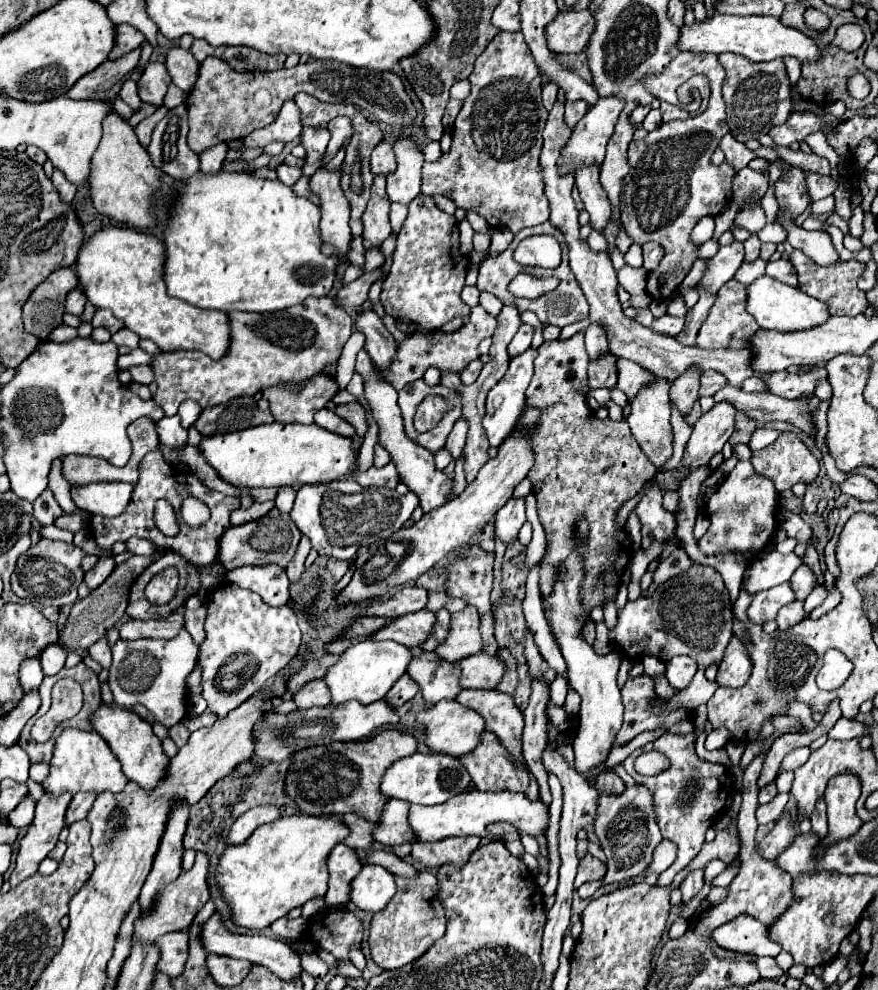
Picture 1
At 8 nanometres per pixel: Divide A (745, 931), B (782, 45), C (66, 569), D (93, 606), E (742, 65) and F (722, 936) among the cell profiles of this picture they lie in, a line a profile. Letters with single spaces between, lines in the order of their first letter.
A F
B
C
D
E

